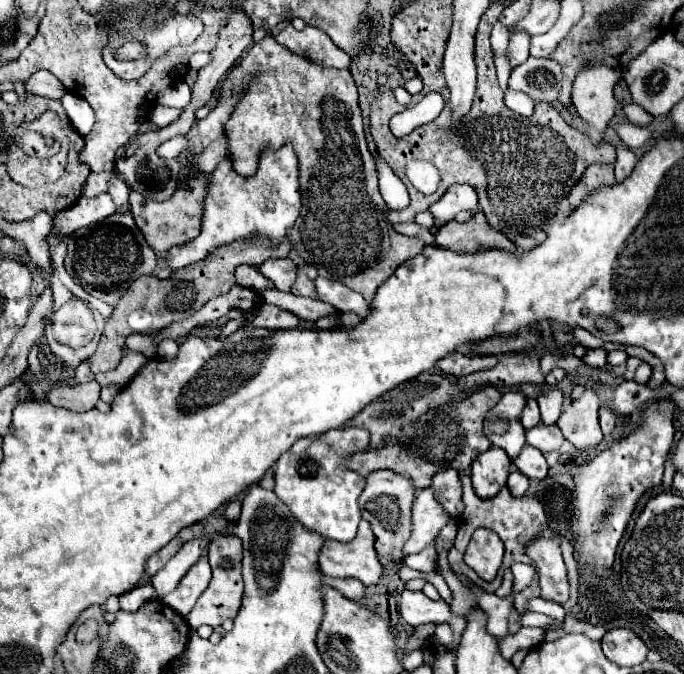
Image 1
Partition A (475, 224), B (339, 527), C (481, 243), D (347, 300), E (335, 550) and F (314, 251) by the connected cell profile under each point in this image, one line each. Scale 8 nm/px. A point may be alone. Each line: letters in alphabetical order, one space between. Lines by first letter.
A C
B
D
E
F

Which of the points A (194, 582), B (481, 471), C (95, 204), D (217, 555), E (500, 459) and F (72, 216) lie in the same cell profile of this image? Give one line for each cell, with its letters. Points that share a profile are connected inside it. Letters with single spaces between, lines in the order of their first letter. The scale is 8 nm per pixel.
A
B E
C F
D

